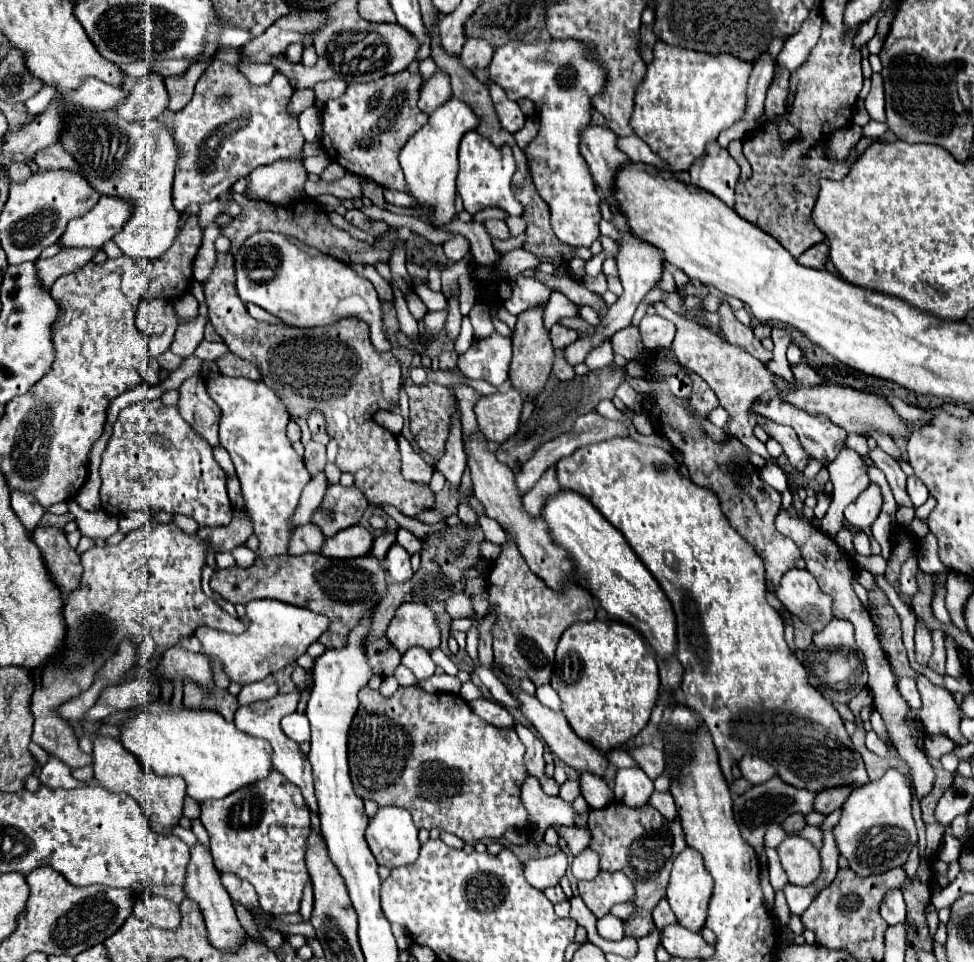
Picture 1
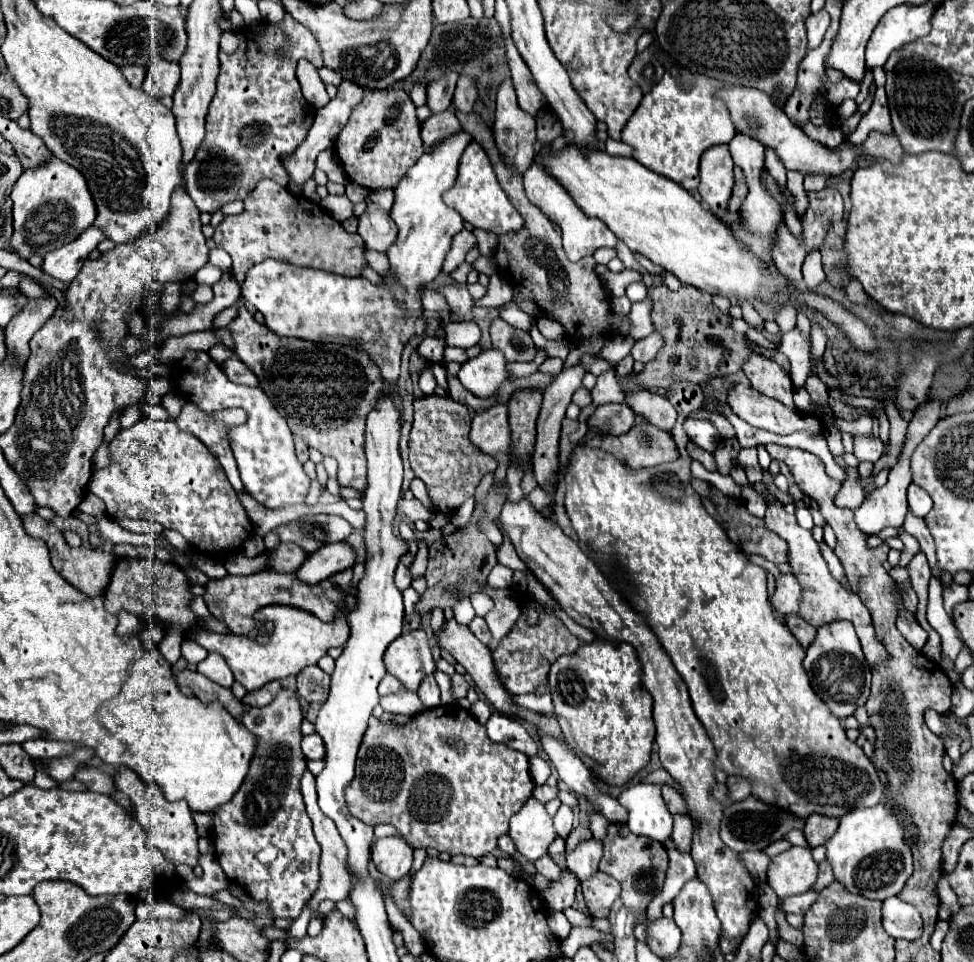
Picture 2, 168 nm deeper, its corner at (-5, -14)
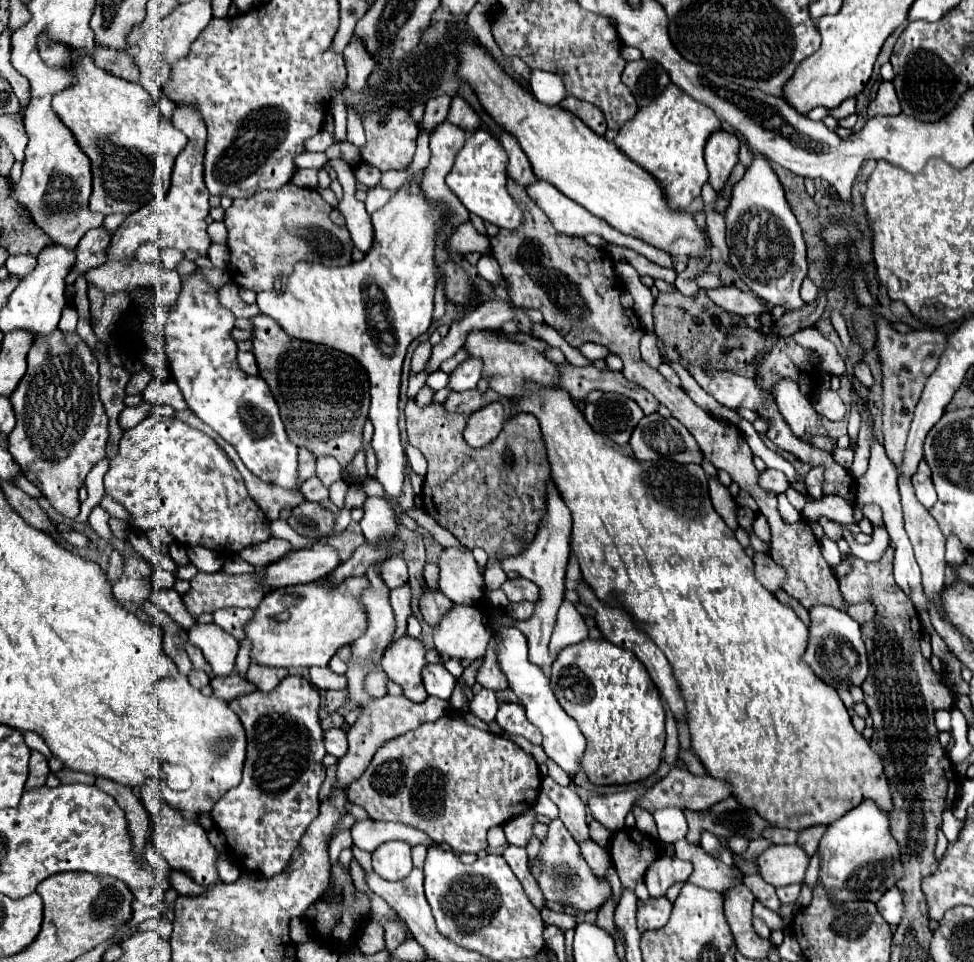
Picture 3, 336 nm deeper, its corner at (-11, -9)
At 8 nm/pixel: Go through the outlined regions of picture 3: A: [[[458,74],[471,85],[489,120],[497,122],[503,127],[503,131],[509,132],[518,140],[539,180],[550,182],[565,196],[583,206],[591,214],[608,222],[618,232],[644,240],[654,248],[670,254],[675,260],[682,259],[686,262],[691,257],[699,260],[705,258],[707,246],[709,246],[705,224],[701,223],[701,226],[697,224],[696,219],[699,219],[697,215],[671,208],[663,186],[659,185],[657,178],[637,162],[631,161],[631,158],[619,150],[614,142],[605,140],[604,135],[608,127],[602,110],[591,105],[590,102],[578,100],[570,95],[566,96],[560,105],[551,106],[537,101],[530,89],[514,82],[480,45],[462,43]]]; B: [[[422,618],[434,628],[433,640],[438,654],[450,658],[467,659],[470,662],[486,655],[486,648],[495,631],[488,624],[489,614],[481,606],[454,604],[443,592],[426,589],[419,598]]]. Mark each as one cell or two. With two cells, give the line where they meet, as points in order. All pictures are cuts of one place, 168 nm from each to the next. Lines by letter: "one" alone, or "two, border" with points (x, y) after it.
A: two, border (559, 105), (581, 120), (603, 136)
B: two, border (454, 604), (443, 616), (435, 628)

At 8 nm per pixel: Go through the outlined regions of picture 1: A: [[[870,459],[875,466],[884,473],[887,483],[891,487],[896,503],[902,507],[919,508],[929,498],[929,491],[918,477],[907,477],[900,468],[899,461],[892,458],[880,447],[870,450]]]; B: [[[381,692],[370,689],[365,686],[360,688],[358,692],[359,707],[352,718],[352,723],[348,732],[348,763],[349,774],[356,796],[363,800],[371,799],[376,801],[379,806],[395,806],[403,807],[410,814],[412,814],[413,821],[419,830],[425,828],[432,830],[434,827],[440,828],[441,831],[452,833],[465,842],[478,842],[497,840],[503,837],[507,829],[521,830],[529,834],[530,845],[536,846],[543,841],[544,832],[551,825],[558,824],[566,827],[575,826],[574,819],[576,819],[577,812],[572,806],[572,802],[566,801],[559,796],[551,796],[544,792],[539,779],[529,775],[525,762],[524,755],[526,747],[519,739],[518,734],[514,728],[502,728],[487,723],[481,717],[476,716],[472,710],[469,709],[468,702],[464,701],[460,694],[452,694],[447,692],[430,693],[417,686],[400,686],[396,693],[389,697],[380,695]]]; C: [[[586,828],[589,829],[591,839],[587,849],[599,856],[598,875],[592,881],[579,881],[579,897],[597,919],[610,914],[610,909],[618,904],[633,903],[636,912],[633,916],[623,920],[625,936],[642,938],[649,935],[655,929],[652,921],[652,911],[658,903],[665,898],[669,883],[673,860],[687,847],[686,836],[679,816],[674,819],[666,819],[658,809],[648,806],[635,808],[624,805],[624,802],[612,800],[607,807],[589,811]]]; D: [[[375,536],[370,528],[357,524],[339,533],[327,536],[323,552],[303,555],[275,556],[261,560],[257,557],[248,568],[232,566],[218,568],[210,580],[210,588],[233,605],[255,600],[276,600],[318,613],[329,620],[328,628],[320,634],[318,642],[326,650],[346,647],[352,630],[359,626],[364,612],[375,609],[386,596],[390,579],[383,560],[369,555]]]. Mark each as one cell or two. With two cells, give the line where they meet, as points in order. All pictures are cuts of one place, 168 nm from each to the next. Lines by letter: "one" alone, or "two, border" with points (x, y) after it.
A: two, border (907, 477), (906, 492), (913, 506)
B: two, border (528, 774), (520, 790), (522, 804), (533, 825), (528, 833)
C: two, border (600, 871), (623, 872), (631, 880), (635, 888), (633, 902)
D: two, border (321, 553), (338, 558), (368, 555)

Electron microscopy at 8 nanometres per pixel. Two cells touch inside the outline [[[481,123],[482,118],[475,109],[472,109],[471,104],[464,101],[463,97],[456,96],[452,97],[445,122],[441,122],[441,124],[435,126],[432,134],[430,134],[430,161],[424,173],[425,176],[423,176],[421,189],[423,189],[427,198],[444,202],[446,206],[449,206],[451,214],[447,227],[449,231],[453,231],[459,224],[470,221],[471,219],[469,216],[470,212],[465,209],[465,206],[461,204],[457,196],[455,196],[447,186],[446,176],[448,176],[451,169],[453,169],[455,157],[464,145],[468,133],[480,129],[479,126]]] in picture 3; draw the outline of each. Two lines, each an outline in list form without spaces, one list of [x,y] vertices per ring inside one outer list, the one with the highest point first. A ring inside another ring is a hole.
[[[456,96],[452,97],[447,121],[470,133],[480,129],[482,118],[475,109],[472,109],[469,102],[464,101],[463,97]]]
[[[445,119],[445,122],[441,122],[441,124],[435,126],[432,134],[430,134],[430,161],[424,173],[425,176],[423,176],[421,189],[423,189],[427,198],[444,202],[446,206],[449,206],[451,214],[447,227],[449,231],[453,231],[459,224],[471,220],[469,216],[470,212],[465,209],[465,206],[463,206],[460,200],[457,199],[457,196],[451,192],[451,189],[449,189],[446,183],[446,176],[448,176],[451,169],[453,169],[455,157],[464,145],[467,135],[468,132],[460,129],[460,126],[452,125],[452,122],[448,122],[447,119]]]

